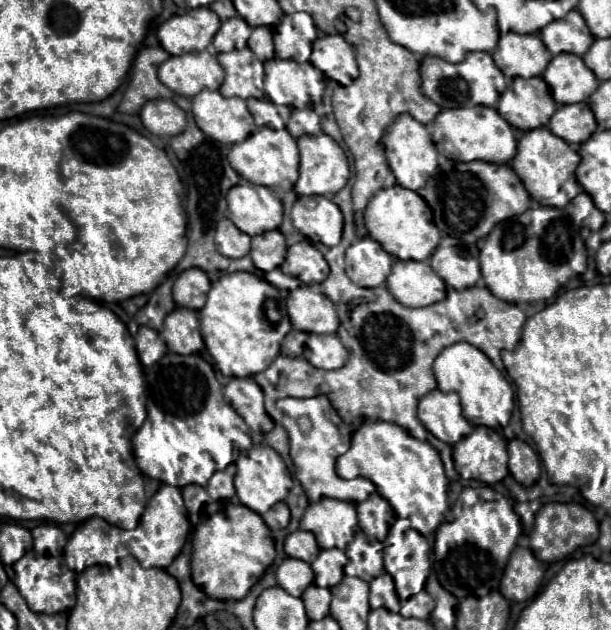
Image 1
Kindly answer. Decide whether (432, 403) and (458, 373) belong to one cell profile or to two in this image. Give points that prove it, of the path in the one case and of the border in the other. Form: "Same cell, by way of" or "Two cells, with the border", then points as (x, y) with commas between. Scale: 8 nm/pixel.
Two cells, with the border (437, 388), (444, 393), (457, 393), (457, 396), (460, 398), (460, 405), (462, 406), (462, 413), (464, 414), (464, 417), (473, 426), (475, 426)

